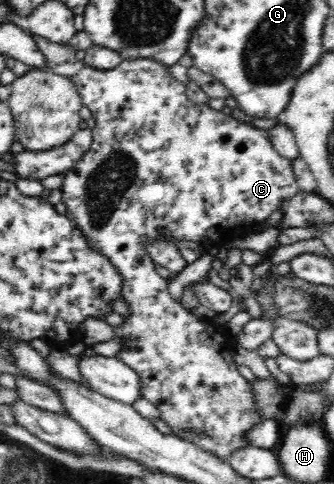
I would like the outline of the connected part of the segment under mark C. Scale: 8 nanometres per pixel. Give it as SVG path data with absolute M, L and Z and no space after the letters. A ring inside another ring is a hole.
M31 34L31 36L35 38L37 47L41 50L41 53L43 53L46 59L47 66L43 66L42 69L63 77L68 77L75 84L79 92L82 105L91 111L93 119L96 121L96 126L92 129L93 139L91 147L87 150L87 153L83 154L81 161L77 162L71 171L67 171L61 175L63 178L63 186L60 188L60 193L63 197L61 202L67 206L66 216L81 230L81 234L85 236L88 246L107 257L108 261L117 268L117 271L123 278L121 300L129 306L131 315L124 317L123 323L114 327L114 337L122 339L124 345L126 345L116 355L116 358L125 362L125 365L128 365L138 373L141 380L140 397L147 399L147 401L150 401L159 409L159 417L171 428L173 436L198 445L203 451L215 457L229 461L229 457L233 455L233 451L248 446L248 439L246 439L247 431L251 431L255 425L263 423L264 420L261 418L261 414L259 414L259 410L257 410L257 404L255 404L255 398L253 398L253 386L251 386L249 380L241 376L241 373L237 370L237 364L231 357L225 357L225 359L223 359L223 355L229 355L229 353L227 353L227 351L225 351L225 353L221 351L223 339L221 339L220 329L218 327L211 327L209 323L203 323L203 321L199 319L199 316L195 316L195 314L191 314L191 312L185 310L180 303L177 303L177 301L171 297L171 293L169 293L169 289L167 288L167 280L158 276L155 270L156 263L153 261L153 258L151 258L151 254L145 250L143 243L163 241L164 235L162 235L162 231L165 230L170 240L193 241L198 244L201 244L201 242L209 242L215 245L217 249L223 248L225 243L237 240L242 236L242 231L245 231L245 227L263 222L286 200L292 199L295 195L300 193L301 190L293 172L292 161L282 157L281 154L277 152L269 139L269 132L267 132L266 129L260 129L253 126L251 123L239 121L233 118L231 114L225 114L219 109L210 108L202 101L195 103L189 100L187 98L185 84L171 76L171 72L167 70L168 65L159 63L153 58L134 58L123 59L122 62L113 69L95 69L87 65L84 60L77 59L75 56L76 50L69 44L53 43L38 35Z

